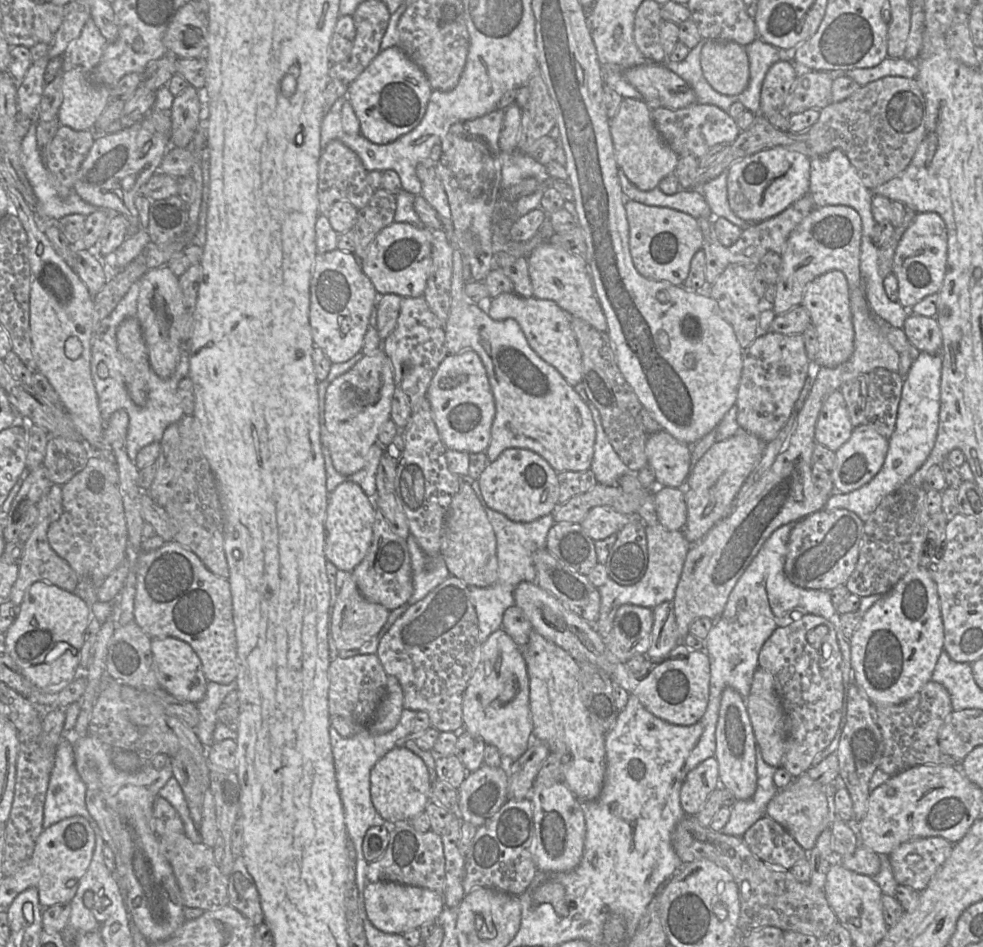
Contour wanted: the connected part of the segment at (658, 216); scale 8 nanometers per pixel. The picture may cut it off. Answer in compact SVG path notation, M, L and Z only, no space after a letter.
M627 200L629 250L636 270L644 277L682 285L694 254L701 249L703 234L696 218L667 207L649 206Z

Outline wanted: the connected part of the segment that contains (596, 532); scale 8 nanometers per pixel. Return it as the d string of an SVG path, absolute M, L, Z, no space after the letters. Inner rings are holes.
M605 505L592 508L581 521L581 526L592 540L598 541L617 534L629 521L628 516Z

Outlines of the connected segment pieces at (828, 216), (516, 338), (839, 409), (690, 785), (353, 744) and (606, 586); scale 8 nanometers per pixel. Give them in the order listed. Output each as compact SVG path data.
M834 205L813 209L790 233L783 252L776 294L773 303L761 299L761 310L772 308L776 315L784 314L801 305L806 286L816 277L839 270L847 278L850 291L862 288L860 270L860 247L862 220L859 213L850 206Z
M455 249L452 260L451 308L443 325L445 346L448 354L458 354L464 350L476 352L485 367L495 401L491 438L485 451L489 463L495 461L508 448L523 448L539 454L556 472L590 470L596 435L590 408L562 375L534 352L515 320L493 320L476 304L468 303L464 299L462 269L462 255Z
M835 390L822 404L815 425L815 441L835 452L849 440L853 429L845 399L840 390Z
M707 758L687 774L681 786L680 802L685 814L695 816L719 786L718 761Z
M404 708L396 727L383 735L374 735L365 728L352 737L344 738L332 726L329 729L336 780L344 809L345 825L355 851L355 874L358 896L363 894L365 887L369 883L366 878L368 862L363 856L362 842L367 830L374 825L374 819L378 814L371 800L370 773L374 765L385 754L398 747L404 740L413 738L412 721L416 713L416 711Z
M661 524L646 525L648 566L644 576L633 585L620 585L608 578L598 588L600 611L595 624L597 633L605 640L611 632L613 621L620 606L631 604L654 609L661 603L672 601L691 545L682 531L670 531Z

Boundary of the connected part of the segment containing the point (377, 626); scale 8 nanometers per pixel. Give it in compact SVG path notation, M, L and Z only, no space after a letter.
M348 572L348 576L344 582L344 584L342 585L337 598L335 600L335 603L331 609L331 613L330 613L330 624L329 624L329 630L330 630L330 650L331 650L331 641L334 645L334 647L337 649L337 651L346 651L346 650L357 650L358 648L362 647L366 642L370 641L372 638L376 637L379 632L381 631L381 629L384 627L384 625L386 624L388 617L389 617L389 610L387 608L385 608L383 605L381 604L377 604L377 603L373 603L368 601L359 591L357 584L352 576L351 572Z

